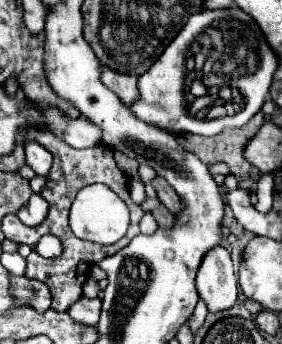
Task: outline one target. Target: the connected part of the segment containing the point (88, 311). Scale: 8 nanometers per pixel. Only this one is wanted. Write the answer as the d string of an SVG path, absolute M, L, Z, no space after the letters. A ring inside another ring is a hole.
M81 297L75 305L69 307L67 313L71 315L71 319L95 327L97 325L97 319L99 319L99 311L101 311L101 299Z

